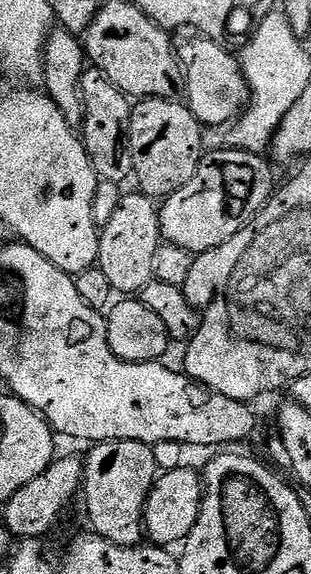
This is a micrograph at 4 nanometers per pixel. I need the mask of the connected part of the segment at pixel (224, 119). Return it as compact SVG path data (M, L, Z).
M180 30L172 36L172 50L184 70L184 96L188 108L201 125L227 126L248 107L248 79L240 71L240 62L211 36L195 30Z

